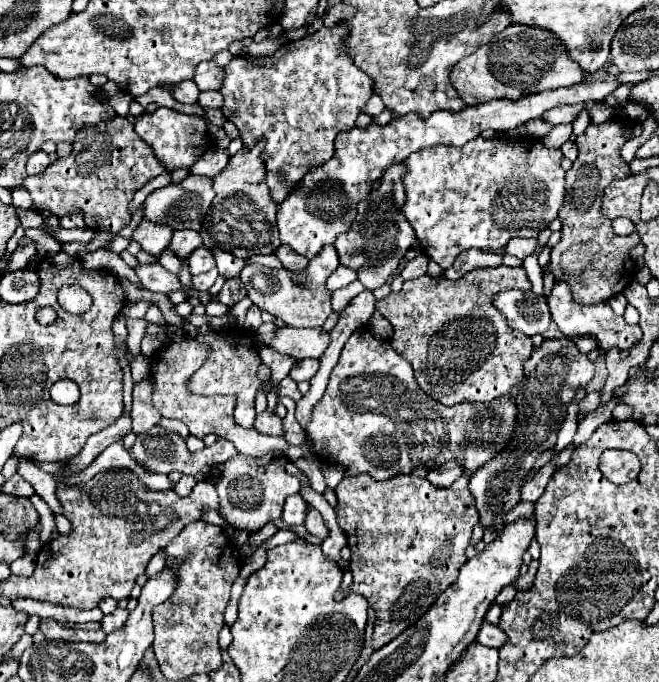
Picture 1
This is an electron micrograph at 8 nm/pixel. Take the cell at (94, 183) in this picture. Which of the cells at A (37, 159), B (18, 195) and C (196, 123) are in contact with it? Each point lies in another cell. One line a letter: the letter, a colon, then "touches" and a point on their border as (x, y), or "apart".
A: touches (43, 170)
B: touches (29, 195)
C: touches (149, 145)

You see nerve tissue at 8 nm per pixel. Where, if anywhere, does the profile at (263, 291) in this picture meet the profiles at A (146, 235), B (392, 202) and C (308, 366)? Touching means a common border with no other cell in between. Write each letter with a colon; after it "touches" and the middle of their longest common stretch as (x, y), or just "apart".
A: apart
B: touches (337, 254)
C: apart

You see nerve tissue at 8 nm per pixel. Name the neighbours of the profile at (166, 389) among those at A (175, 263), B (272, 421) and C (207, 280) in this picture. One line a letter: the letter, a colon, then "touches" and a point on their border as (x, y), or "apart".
A: apart
B: touches (259, 431)
C: apart

